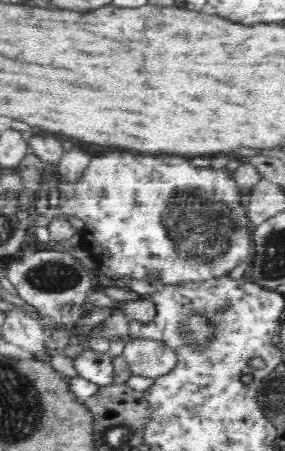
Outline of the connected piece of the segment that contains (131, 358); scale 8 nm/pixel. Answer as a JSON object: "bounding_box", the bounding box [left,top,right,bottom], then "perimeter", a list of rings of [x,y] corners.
{"bounding_box":[123,338,178,377],"perimeter":[[[138,338],[125,342],[123,354],[130,370],[144,377],[162,377],[178,367],[178,350],[162,340]]]}

